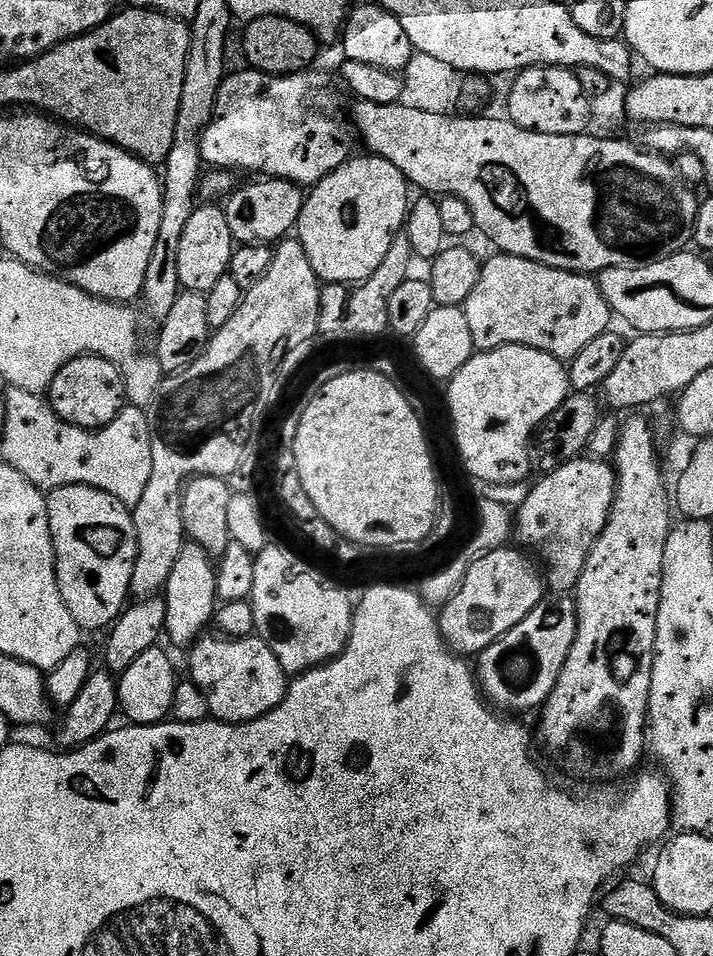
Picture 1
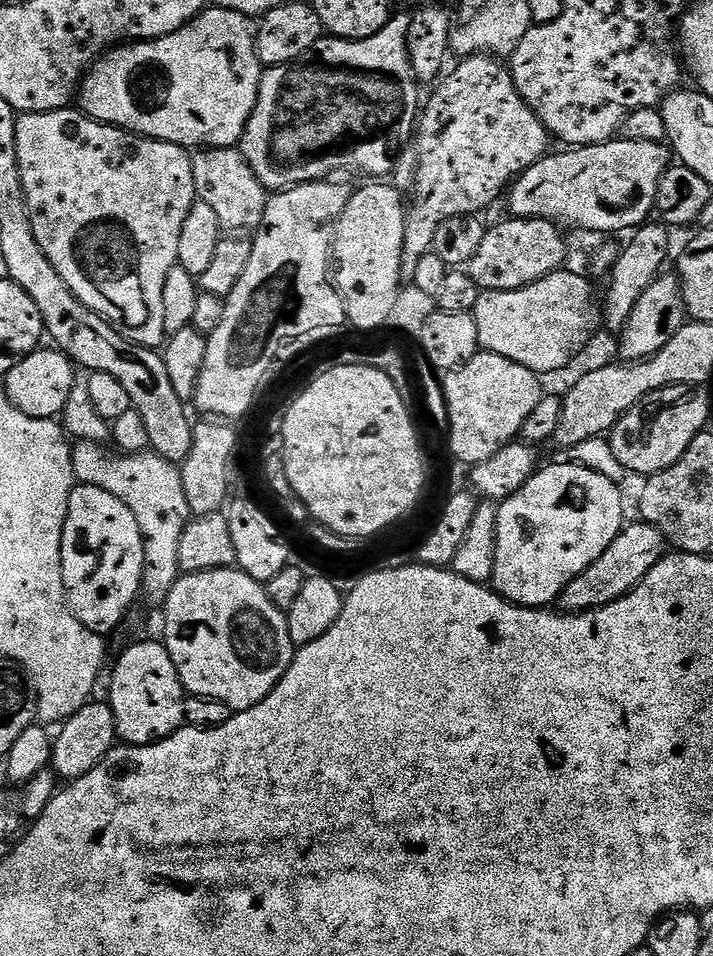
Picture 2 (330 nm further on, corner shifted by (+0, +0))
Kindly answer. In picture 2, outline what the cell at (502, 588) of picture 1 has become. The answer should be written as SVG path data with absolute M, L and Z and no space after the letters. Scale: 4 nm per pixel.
M573 462L552 464L549 468L543 468L535 471L531 478L524 483L522 490L518 490L510 498L506 498L498 507L496 557L494 558L494 570L490 584L503 600L508 600L511 604L520 604L524 608L546 608L555 605L566 590L566 586L570 586L570 582L574 582L574 578L578 578L578 574L582 574L582 570L586 570L586 566L590 566L594 562L598 562L598 558L602 558L606 546L610 546L610 542L614 542L614 538L618 538L618 534L626 523L624 496L620 493L622 488L619 483L610 481L602 474L595 473L594 470L583 468L582 465Z

